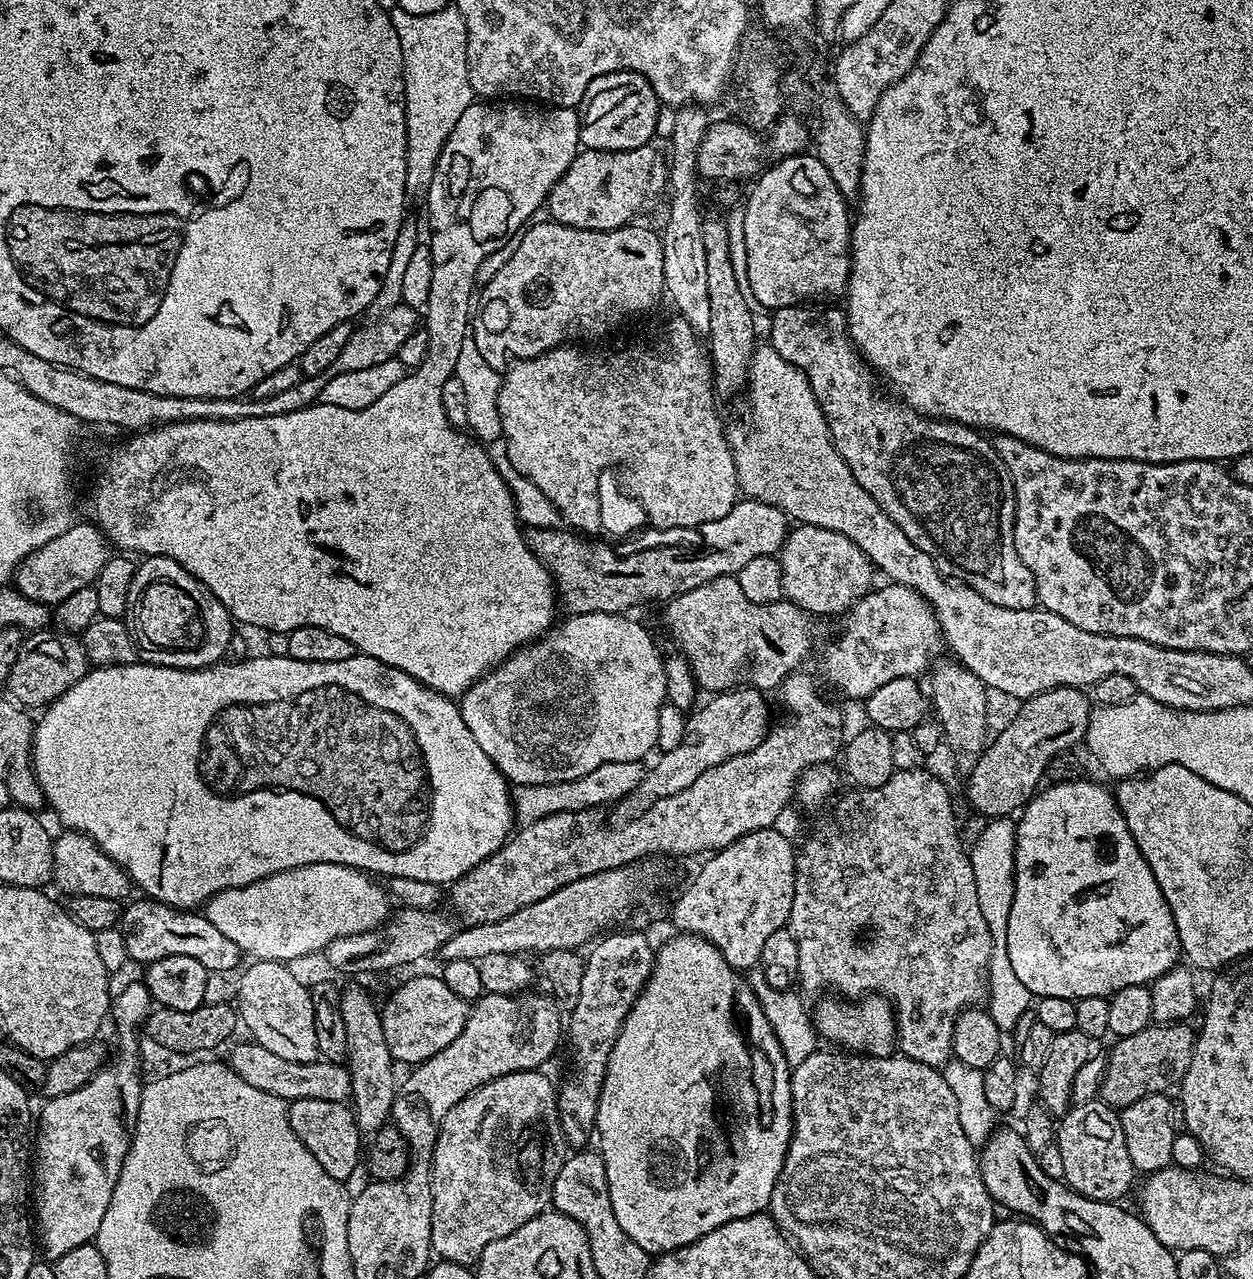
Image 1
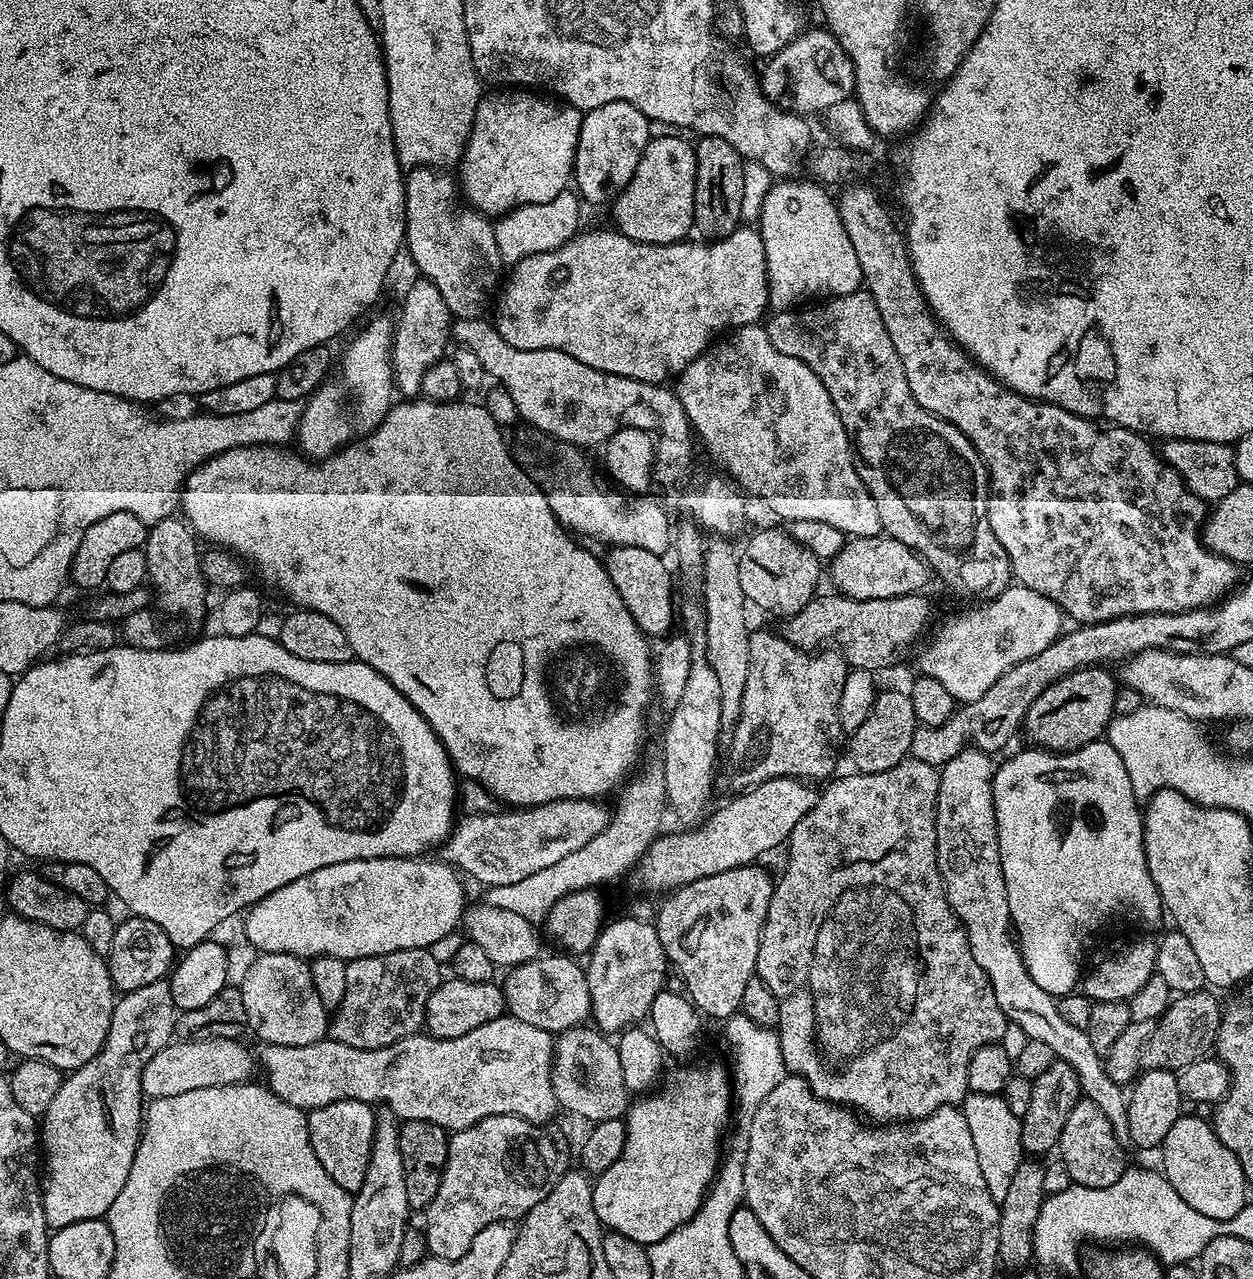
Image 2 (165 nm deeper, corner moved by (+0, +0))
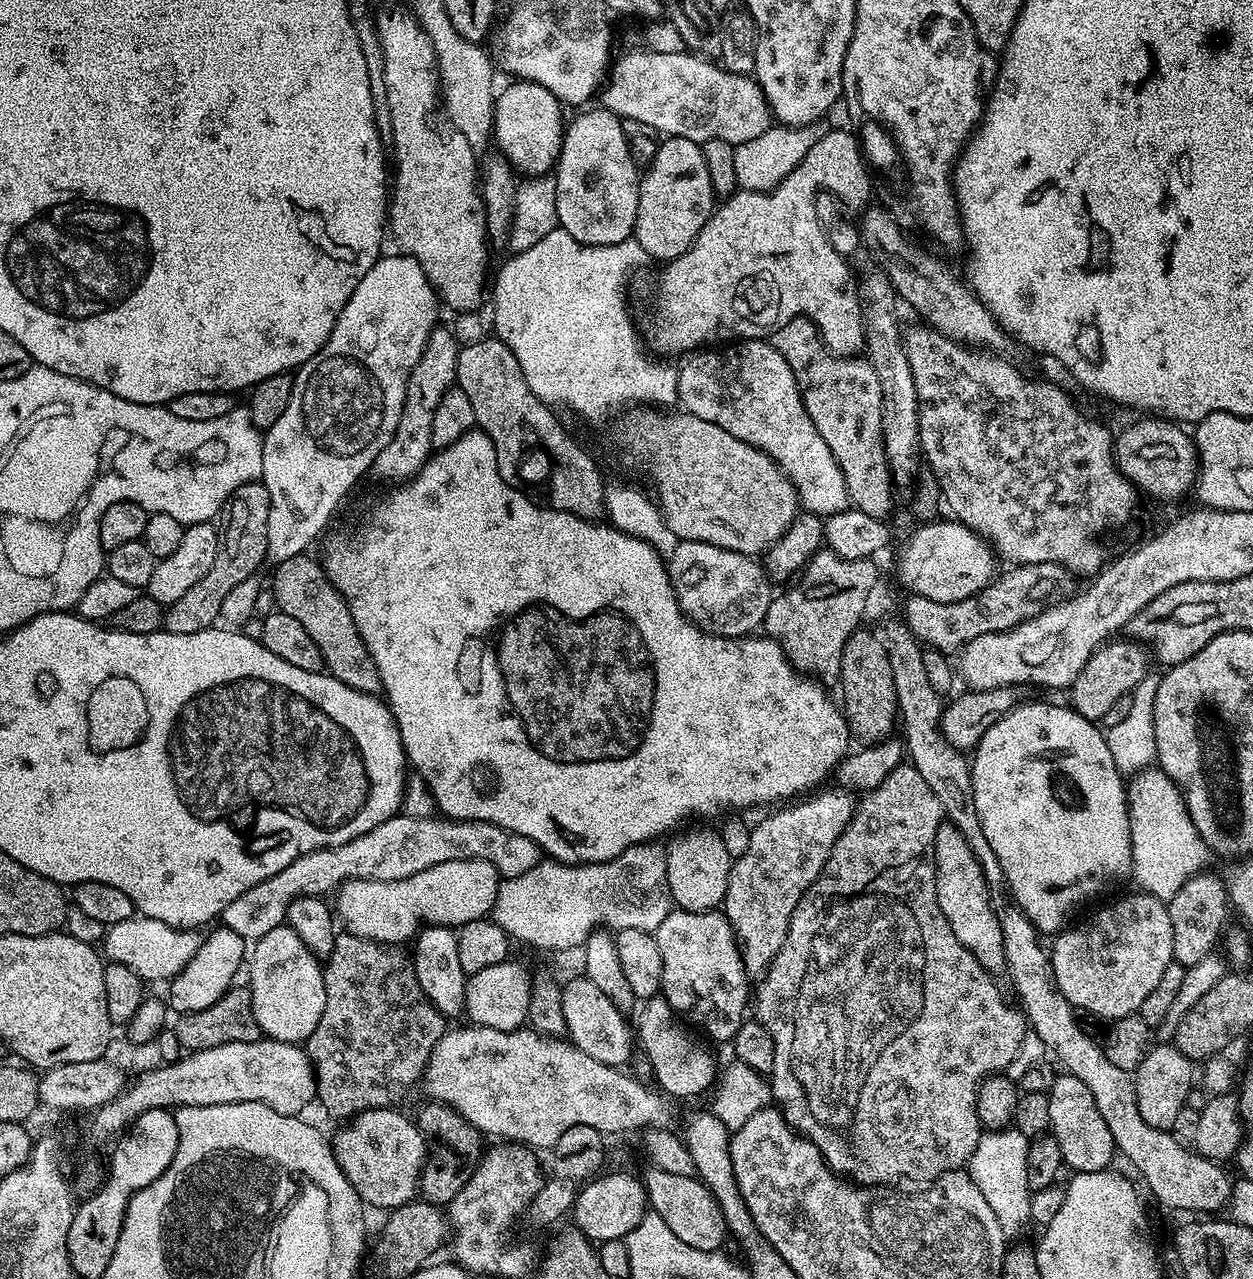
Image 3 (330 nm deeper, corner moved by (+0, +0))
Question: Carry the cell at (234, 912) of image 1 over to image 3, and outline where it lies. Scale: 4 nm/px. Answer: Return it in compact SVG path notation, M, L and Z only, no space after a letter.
M451 860L405 880L346 880L335 893L334 912L352 935L400 946L403 940L411 941L421 925L456 930L466 922L485 919L492 911L501 879L500 872L485 860Z

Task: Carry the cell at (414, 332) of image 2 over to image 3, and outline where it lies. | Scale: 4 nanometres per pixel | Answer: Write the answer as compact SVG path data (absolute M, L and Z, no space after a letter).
M437 326L432 329L430 338L422 350L422 358L414 366L414 370L408 379L406 386L406 402L402 406L402 418L398 422L398 430L390 442L386 442L386 450L378 454L378 458L371 466L371 475L376 475L380 480L396 480L392 482L407 482L420 472L420 467L425 464L432 455L432 439L430 438L430 426L434 423L434 410L438 410L438 402L442 402L442 394L446 394L448 388L456 384L456 367L458 366L458 354L461 345L453 334L451 327Z

